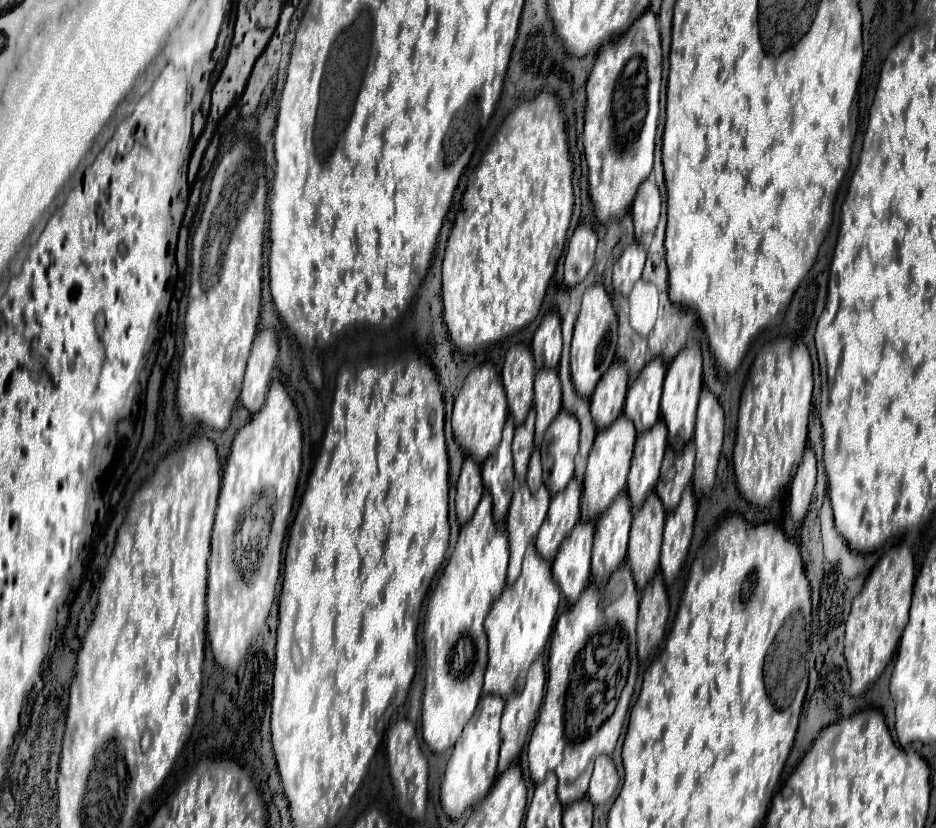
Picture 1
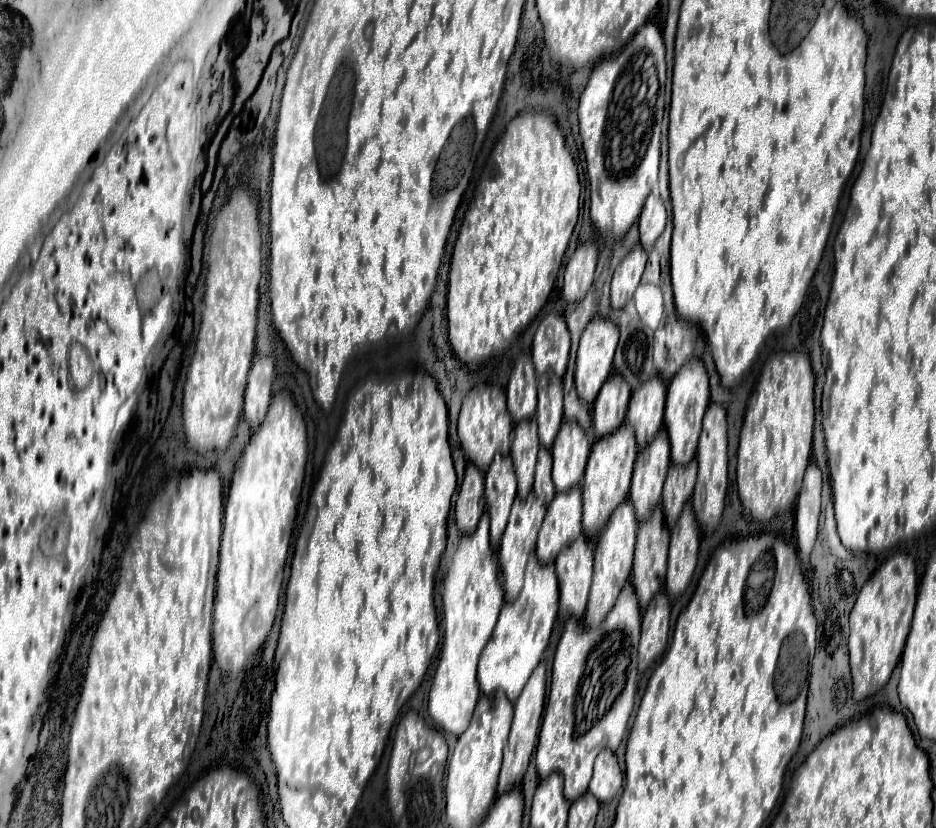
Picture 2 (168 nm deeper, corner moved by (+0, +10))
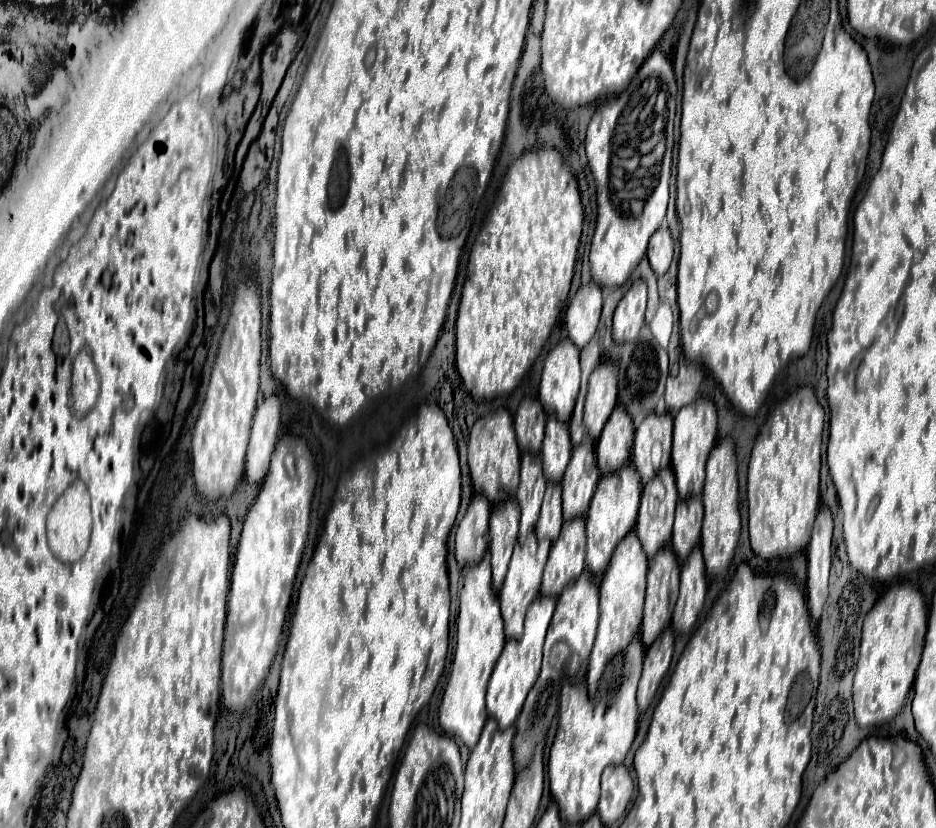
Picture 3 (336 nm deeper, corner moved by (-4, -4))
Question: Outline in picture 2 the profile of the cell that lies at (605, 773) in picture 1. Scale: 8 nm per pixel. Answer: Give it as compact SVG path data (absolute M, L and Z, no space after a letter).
M604 749L594 763L594 775L590 781L588 791L598 799L598 801L610 801L620 789L622 789L622 771L618 767L616 755L610 749Z

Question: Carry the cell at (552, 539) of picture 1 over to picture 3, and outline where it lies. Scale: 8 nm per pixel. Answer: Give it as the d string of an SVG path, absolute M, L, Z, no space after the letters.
M582 517L572 519L572 523L564 521L564 531L560 533L560 539L550 549L540 595L542 597L558 597L568 583L572 583L580 577L580 573L585 569L585 557L584 519Z

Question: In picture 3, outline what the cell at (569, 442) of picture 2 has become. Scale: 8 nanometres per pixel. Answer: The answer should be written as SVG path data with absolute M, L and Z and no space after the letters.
M584 439L580 447L572 451L572 463L568 463L568 475L562 483L562 501L564 501L564 519L572 521L574 517L584 517L588 513L590 499L598 485L600 471L596 467L594 443Z

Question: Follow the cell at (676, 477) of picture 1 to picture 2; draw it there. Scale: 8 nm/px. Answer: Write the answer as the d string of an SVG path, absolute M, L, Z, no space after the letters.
M696 459L688 465L670 465L664 489L662 489L662 505L668 525L672 527L680 515L680 509L690 499L696 483Z

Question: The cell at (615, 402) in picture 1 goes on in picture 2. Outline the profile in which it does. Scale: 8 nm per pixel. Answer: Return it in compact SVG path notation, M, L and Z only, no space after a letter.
M612 373L594 401L594 435L596 439L620 427L630 401L630 385L618 373Z

